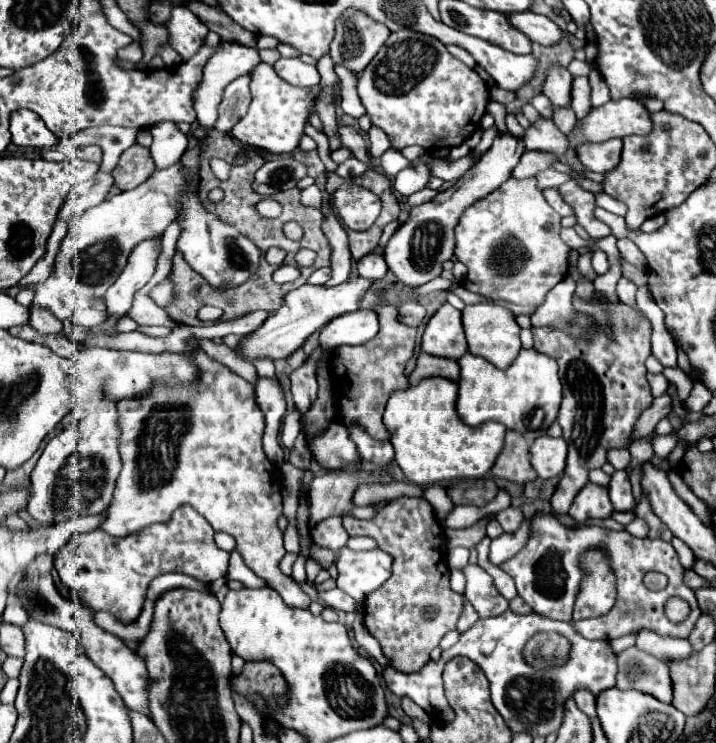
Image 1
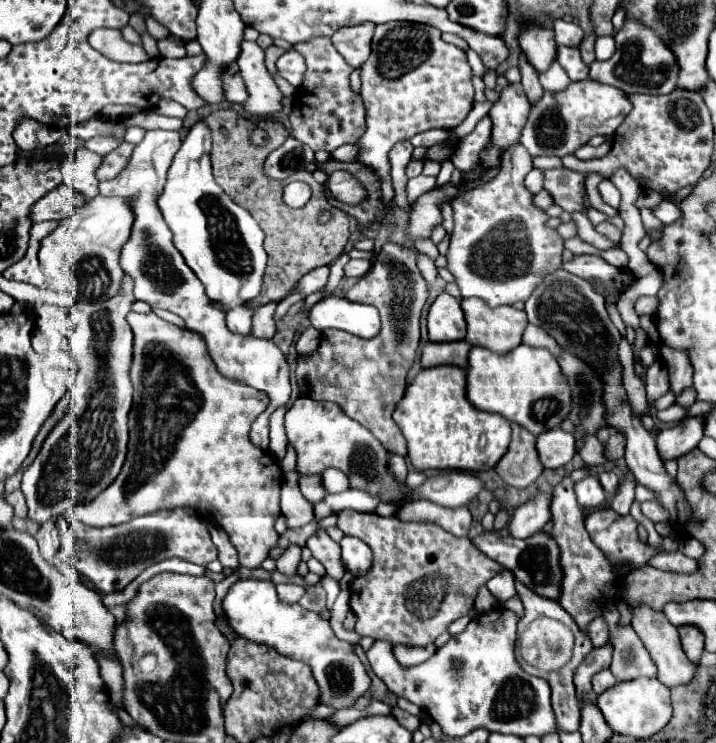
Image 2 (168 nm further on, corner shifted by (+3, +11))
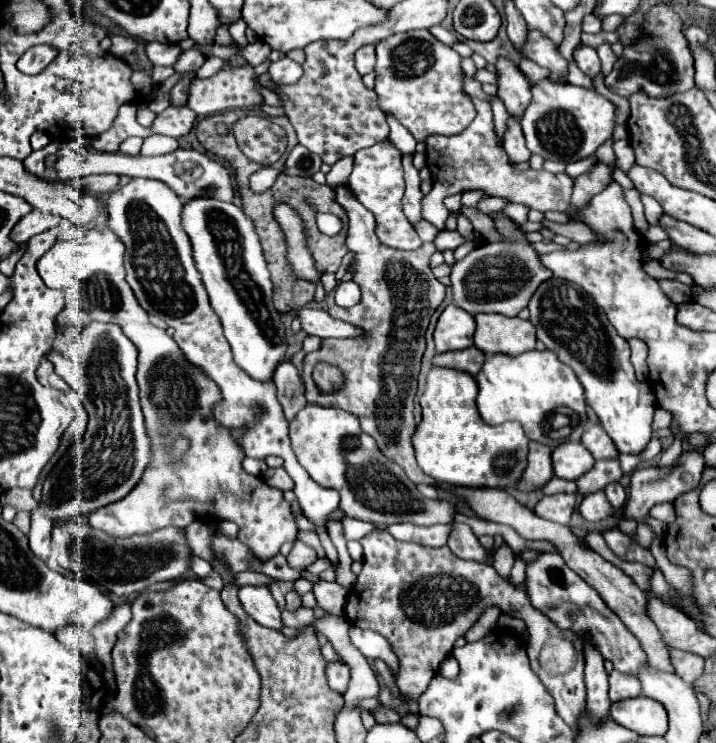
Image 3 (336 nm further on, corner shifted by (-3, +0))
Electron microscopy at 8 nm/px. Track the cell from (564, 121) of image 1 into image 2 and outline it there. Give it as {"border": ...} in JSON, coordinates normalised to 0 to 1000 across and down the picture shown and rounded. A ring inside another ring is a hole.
{"border":[[[772,81],[770,89],[767,89],[767,94],[758,97],[753,105],[756,105],[758,118],[767,121],[767,124],[781,124],[781,121],[792,118],[792,113],[797,110],[795,102],[789,100],[789,94],[778,86],[778,81]]]}

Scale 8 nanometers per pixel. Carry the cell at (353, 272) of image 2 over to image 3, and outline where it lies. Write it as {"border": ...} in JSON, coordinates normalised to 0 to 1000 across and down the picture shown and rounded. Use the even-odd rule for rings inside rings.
{"border":[[[476,378],[468,389],[468,408],[476,413],[490,413],[501,408],[501,397],[504,397],[504,389],[499,386],[496,378]]]}

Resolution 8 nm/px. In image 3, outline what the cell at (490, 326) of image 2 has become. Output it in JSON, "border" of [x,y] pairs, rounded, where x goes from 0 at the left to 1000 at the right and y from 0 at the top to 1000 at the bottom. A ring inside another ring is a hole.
{"border":[[[669,421],[663,424],[663,467],[677,472],[677,478],[728,478],[747,470],[747,440],[742,432],[725,427]]]}

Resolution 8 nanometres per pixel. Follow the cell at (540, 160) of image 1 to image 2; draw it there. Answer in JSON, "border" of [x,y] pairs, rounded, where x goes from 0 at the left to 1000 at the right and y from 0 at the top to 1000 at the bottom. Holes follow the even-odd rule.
{"border":[[[825,105],[811,110],[795,110],[784,124],[758,124],[758,129],[742,140],[736,167],[728,175],[728,194],[742,210],[789,210],[800,207],[823,186],[842,180],[853,183],[862,170],[881,151],[881,137],[865,118],[842,116]]]}

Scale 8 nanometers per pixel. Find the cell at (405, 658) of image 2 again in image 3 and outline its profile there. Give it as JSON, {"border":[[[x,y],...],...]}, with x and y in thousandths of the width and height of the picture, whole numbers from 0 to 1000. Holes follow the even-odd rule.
{"border":[[[627,882],[627,884],[624,884],[619,892],[616,892],[616,898],[613,898],[613,906],[616,906],[619,911],[627,911],[627,914],[638,911],[638,906],[641,906],[638,887],[633,887],[633,882]]]}

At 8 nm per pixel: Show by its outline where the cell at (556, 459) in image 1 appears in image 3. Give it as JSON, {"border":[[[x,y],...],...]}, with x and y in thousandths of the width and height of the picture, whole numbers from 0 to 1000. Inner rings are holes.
{"border":[[[784,596],[784,602],[772,604],[770,618],[775,639],[797,647],[811,642],[831,623],[828,612],[811,596]]]}

